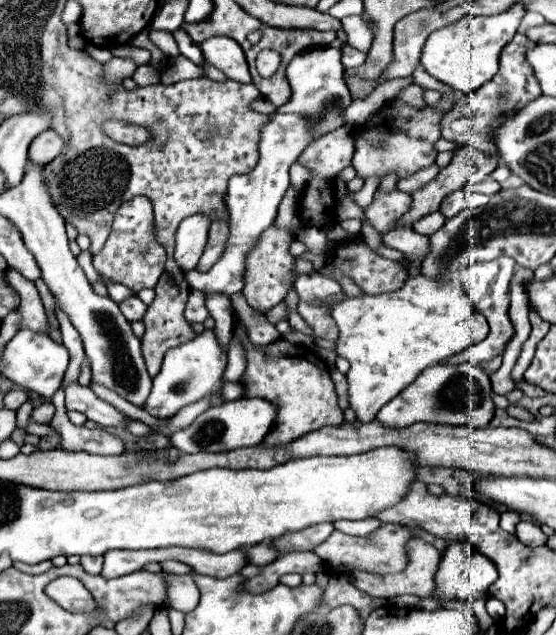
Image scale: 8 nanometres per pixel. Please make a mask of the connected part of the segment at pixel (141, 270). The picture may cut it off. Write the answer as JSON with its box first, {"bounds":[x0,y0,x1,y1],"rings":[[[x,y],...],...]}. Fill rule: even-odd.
{"bounds":[94,195,166,293],"rings":[[[138,195],[126,203],[120,205],[120,209],[114,215],[112,231],[98,255],[94,255],[94,267],[110,281],[122,283],[132,293],[138,293],[146,287],[154,287],[158,283],[158,277],[162,275],[164,269],[164,259],[166,253],[160,245],[154,243],[154,211],[152,203],[148,197]],[[152,251],[152,253],[146,253]]]}

